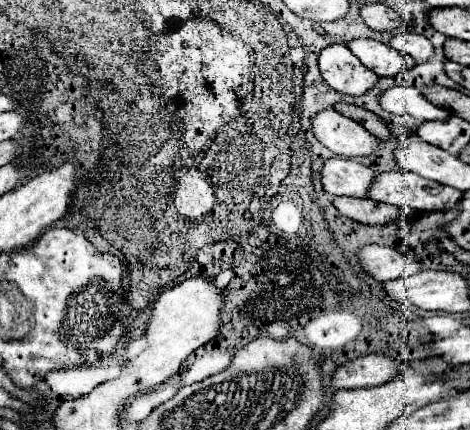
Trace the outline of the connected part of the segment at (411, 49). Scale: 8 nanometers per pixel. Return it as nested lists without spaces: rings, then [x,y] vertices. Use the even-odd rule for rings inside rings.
[[[404,31],[404,33],[396,33],[392,39],[390,39],[390,45],[400,51],[402,55],[410,57],[412,61],[426,61],[434,55],[434,47],[432,43],[424,37],[424,35],[418,35],[414,31]]]

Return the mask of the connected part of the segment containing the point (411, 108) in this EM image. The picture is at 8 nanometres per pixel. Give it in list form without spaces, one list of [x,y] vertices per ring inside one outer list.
[[[394,85],[380,93],[378,103],[384,111],[390,111],[394,115],[404,115],[404,113],[412,115],[418,125],[424,121],[440,121],[440,119],[450,117],[448,111],[444,111],[442,107],[436,107],[428,99],[424,99],[424,95],[416,87]]]

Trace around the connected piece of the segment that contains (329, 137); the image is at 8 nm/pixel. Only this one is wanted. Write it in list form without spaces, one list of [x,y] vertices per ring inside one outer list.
[[[334,109],[320,111],[312,117],[314,137],[330,149],[334,155],[342,157],[362,157],[372,155],[378,149],[378,139],[372,137],[364,127]]]

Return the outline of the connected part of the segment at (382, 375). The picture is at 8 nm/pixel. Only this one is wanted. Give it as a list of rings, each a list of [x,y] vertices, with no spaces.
[[[364,355],[352,359],[336,369],[332,375],[332,387],[336,389],[358,389],[358,387],[376,387],[388,383],[396,377],[398,363],[386,355]]]

